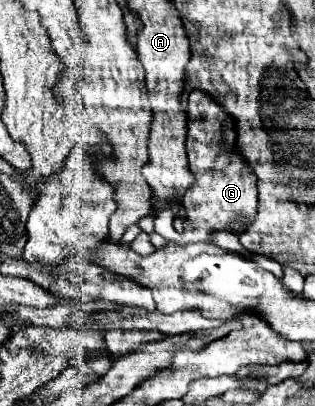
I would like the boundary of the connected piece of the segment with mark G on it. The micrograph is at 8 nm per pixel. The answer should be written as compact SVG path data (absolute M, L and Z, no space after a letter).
M198 89L188 95L188 139L186 153L196 183L182 197L186 209L184 233L192 241L210 241L216 231L242 233L256 219L258 191L256 175L234 151L234 123L210 97Z

